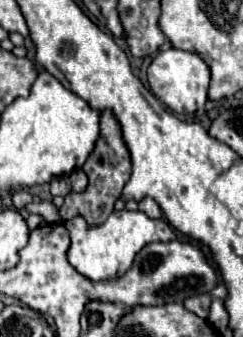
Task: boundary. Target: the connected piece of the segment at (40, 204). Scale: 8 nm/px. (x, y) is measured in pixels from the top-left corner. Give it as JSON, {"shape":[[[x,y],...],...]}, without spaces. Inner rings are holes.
{"shape":[[[37,201],[37,205],[31,205],[31,207],[25,207],[27,213],[37,213],[41,215],[47,223],[59,223],[61,217],[59,217],[59,209],[51,203],[51,201]]]}

